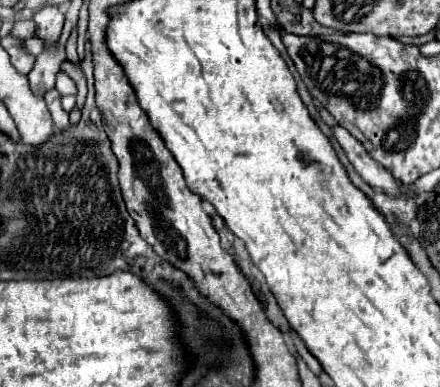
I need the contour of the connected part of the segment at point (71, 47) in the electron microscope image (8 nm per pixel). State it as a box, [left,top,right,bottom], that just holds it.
[65,28,80,66]

